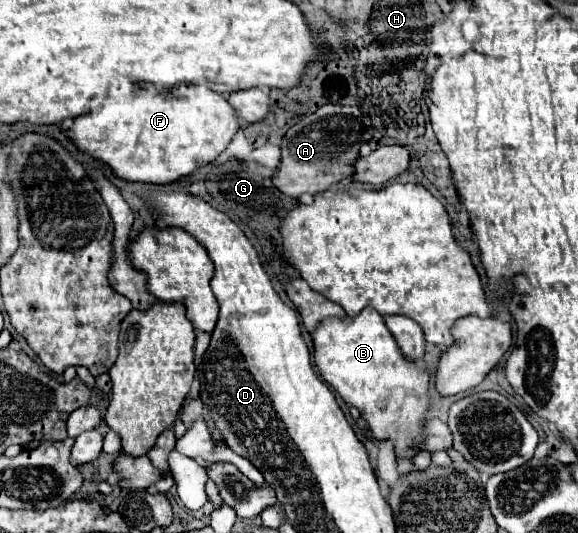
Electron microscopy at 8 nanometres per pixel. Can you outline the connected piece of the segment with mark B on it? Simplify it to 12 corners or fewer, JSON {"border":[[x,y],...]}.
{"border":[[375,309],[311,335],[323,379],[411,461],[431,373]]}

